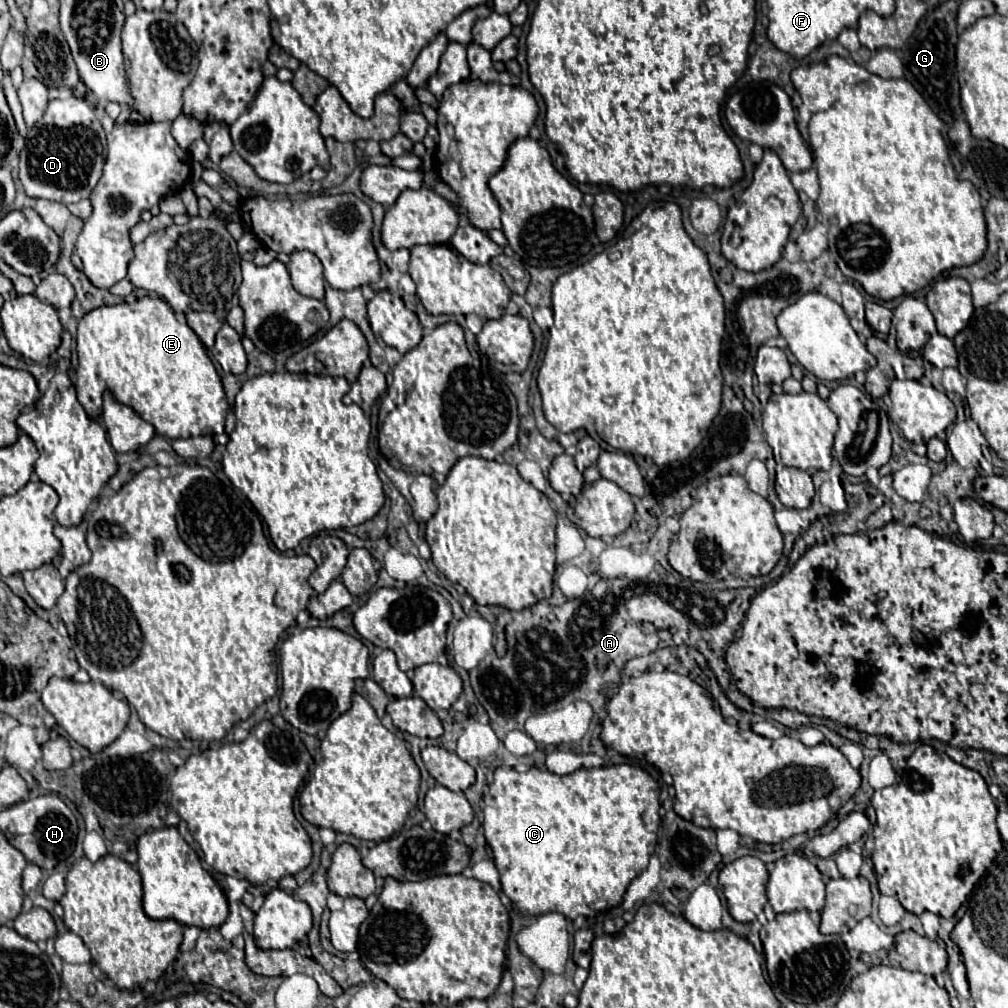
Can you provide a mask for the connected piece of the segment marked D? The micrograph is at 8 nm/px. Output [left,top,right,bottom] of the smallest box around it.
[18,99,106,203]

